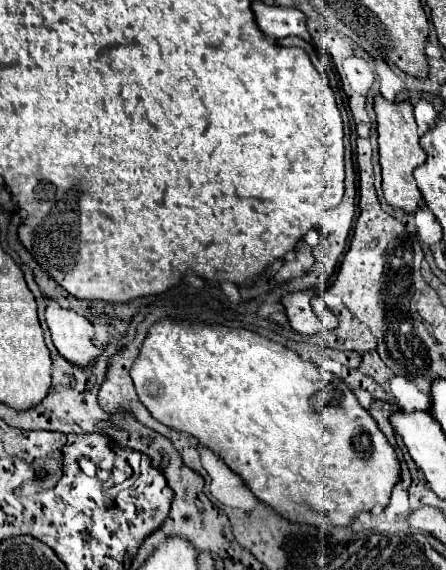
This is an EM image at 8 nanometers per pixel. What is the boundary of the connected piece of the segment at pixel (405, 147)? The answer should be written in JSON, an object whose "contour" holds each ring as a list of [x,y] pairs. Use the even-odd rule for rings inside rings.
{"contour":[[[384,96],[374,98],[374,112],[376,112],[376,122],[378,122],[378,146],[380,146],[380,166],[382,166],[382,190],[384,198],[388,204],[402,208],[404,212],[412,214],[420,200],[422,194],[414,182],[414,168],[420,166],[426,160],[424,150],[418,144],[418,128],[414,122],[414,112],[412,104],[408,100],[404,102],[390,102]]]}

